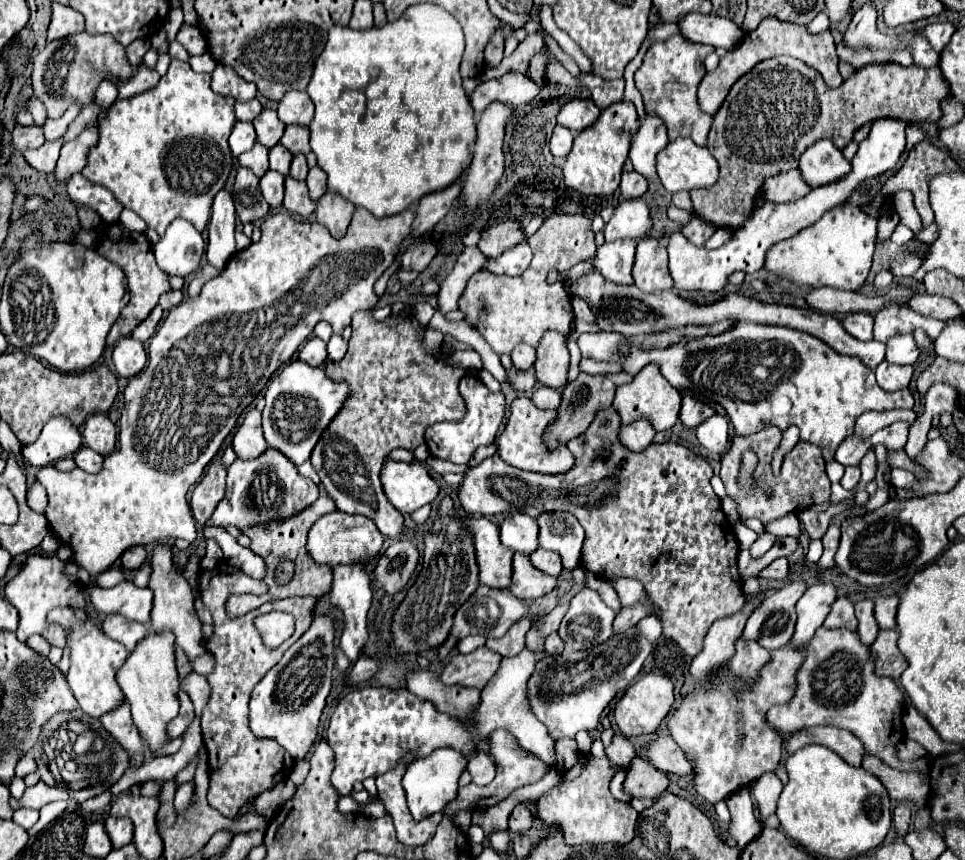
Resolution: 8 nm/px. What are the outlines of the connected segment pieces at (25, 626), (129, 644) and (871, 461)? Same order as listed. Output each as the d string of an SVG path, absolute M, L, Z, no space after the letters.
M28 556L26 564L18 572L18 576L6 584L6 598L20 612L20 624L16 630L16 636L20 642L26 642L32 634L40 634L48 640L50 646L64 648L66 632L54 624L48 624L46 614L58 606L68 606L68 608L84 608L86 606L86 592L82 592L82 588L78 584L70 582L62 574L64 566L66 564L60 562L56 556Z
M110 614L104 618L102 622L102 630L106 636L110 636L112 640L124 644L128 648L128 652L134 650L134 646L144 638L146 628L140 622L134 620L126 620L124 616L118 614Z
M870 449L870 452L868 452L868 454L862 458L862 462L860 462L860 470L862 470L862 480L860 480L860 484L858 484L860 490L864 490L864 486L866 486L870 480L874 480L876 468L878 468L876 455L874 449Z

